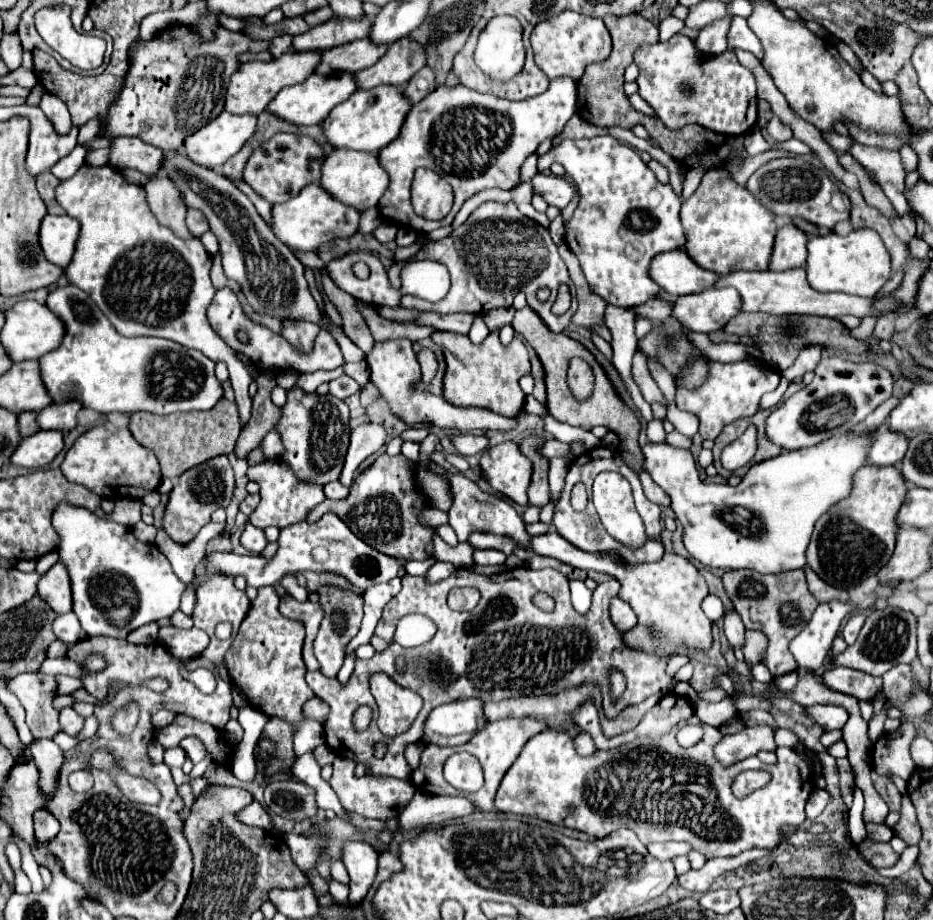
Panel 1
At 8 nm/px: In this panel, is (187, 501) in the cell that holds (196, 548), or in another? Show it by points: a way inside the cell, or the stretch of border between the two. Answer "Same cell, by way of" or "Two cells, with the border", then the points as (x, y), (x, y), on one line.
Two cells, with the border (163, 528), (170, 538), (173, 538), (180, 544), (187, 544), (211, 521)

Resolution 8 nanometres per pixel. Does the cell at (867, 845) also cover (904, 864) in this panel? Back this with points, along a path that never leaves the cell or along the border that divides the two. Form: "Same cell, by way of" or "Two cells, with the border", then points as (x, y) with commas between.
Two cells, with the border (858, 850), (872, 865), (882, 868), (894, 866), (901, 857), (901, 854)

